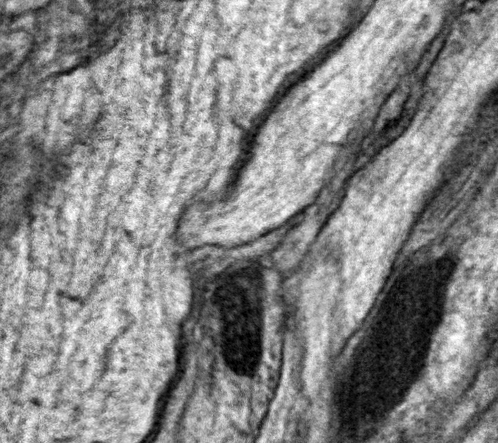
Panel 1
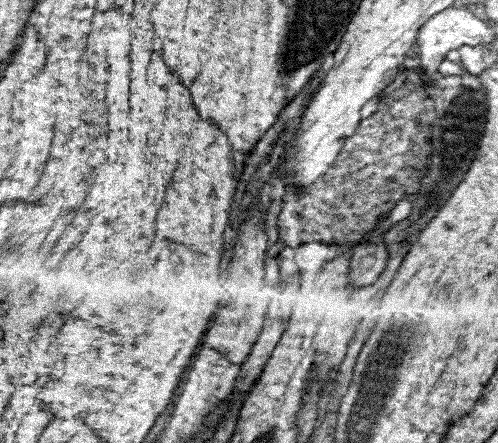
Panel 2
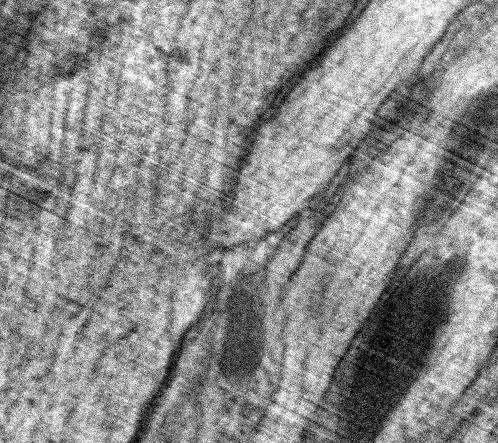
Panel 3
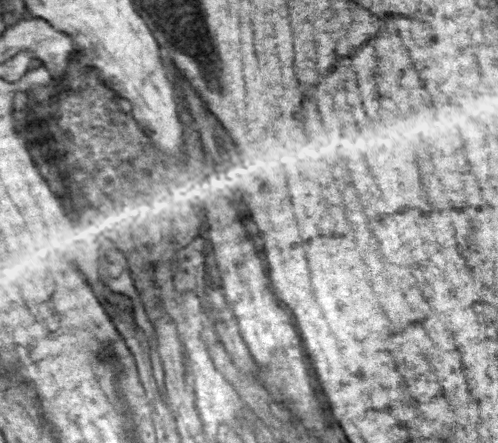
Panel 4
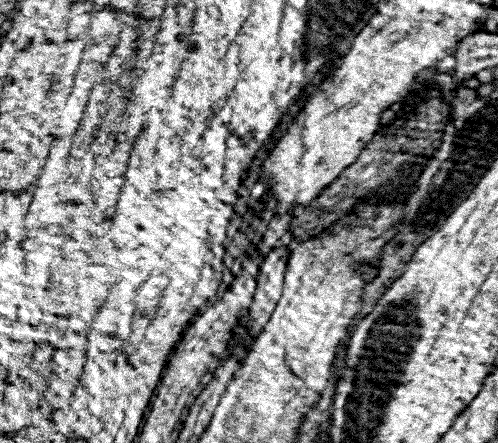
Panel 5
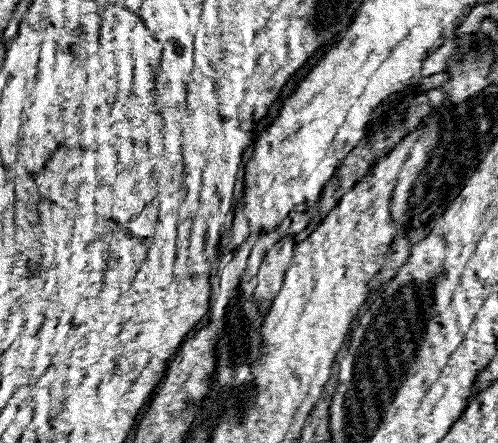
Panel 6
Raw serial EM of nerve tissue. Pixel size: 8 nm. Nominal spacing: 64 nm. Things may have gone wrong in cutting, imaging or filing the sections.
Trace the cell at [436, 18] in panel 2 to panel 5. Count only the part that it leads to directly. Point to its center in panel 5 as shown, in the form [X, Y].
[485, 50]

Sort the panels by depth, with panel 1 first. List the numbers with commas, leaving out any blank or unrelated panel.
1, 3, 6, 5, 2, 4

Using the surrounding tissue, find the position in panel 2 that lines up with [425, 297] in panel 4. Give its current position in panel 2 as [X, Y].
[62, 293]

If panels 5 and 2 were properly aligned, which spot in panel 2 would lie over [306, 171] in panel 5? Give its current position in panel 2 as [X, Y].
[290, 171]

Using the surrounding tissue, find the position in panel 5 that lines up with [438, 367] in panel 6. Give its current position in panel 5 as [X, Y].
[444, 361]

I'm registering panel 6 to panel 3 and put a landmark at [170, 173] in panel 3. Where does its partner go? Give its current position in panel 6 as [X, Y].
[174, 165]

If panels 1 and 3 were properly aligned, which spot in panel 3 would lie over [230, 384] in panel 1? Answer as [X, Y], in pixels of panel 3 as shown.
[220, 391]

